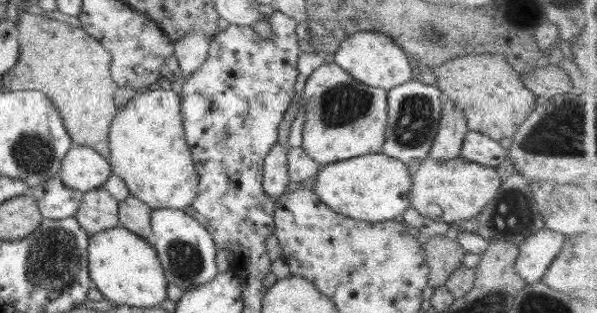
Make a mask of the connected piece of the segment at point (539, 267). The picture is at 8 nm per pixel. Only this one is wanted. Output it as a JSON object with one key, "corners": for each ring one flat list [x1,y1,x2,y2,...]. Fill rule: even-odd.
{"corners":[[549,230,537,231,518,245,518,256,515,261,515,273,519,274,527,284,539,282,547,273,555,256,563,247,565,236]]}

